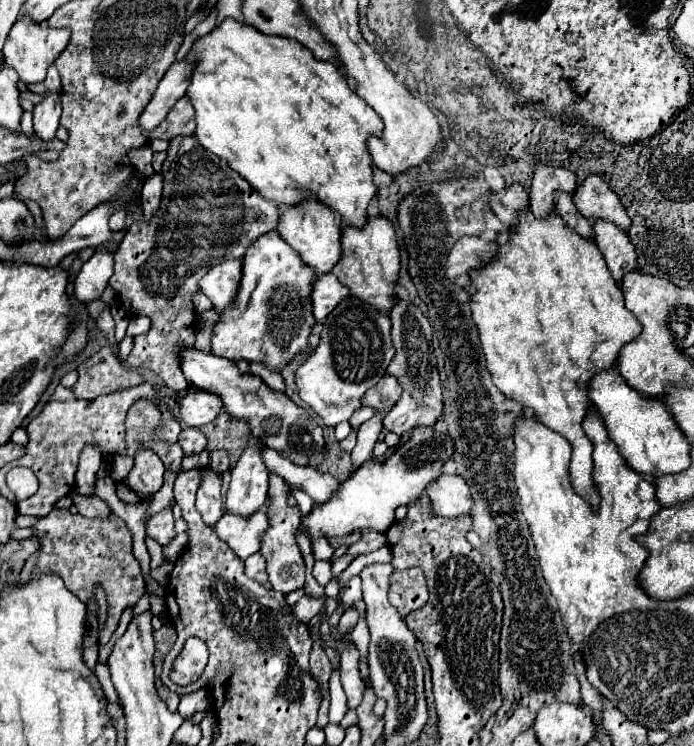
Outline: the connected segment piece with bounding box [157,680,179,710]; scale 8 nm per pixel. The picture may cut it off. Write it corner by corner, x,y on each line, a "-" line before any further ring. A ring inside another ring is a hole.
157,680
157,690
159,690
159,698
169,706
169,710
177,710
179,706
179,696
175,692
171,692
169,688
165,688
161,684
161,680

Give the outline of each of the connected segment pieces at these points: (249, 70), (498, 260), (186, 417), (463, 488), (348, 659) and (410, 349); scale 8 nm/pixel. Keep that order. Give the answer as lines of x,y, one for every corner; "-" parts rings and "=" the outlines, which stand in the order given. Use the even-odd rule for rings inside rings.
227,18
227,20
223,20
223,24
219,24
215,30
211,30
207,36
203,36
203,38
197,38
195,42
193,42
193,46
191,46
191,50
187,52
187,56
185,56
185,60
191,60
191,64
195,64
195,72
191,72
191,86
187,88
187,92
185,92
185,96
191,100
191,104
193,104
193,108
195,108
195,122
197,122
197,128
195,128
195,138
199,140
199,144
203,146
203,148
207,148
209,152
213,152
215,156
219,156
219,158
223,158
235,172
239,172
249,184
251,184
251,188
255,188
263,198
267,198
267,200
273,200
273,202
279,202
279,224
277,224
277,232
279,232
279,236
295,250
295,252
299,252
299,256
303,258
303,262
307,264
307,266
311,266
311,268
315,268
315,272
317,274
323,274
323,272
331,272
331,268
333,268
333,264
341,258
341,242
339,242
339,236
341,236
341,226
335,222
335,212
329,212
329,208
333,208
333,210
337,210
339,212
339,216
341,216
341,220
345,222
345,224
349,224
349,226
363,226
365,224
365,220
367,220
367,206
369,206
369,202
371,202
371,198
375,196
375,184
371,182
371,156
369,156
369,150
367,150
367,146
365,146
365,140
367,140
367,136
369,134
375,134
375,136
379,136
381,134
381,128
383,128
383,124
381,124
381,118
373,112
373,108
371,106
367,106
367,104
363,104
363,100
357,96
357,94
353,94
353,90
349,88
349,84
347,84
347,78
343,76
343,72
341,70
337,70
335,68
335,64
333,62
325,62
325,60
317,60
315,56
313,56
313,52
309,52
305,46
301,46
297,40
291,40
291,38
285,38
285,36
273,36
273,34
263,34
263,32
259,32
255,26
251,26
251,24
239,24
237,20
231,20
231,18
-
305,190
311,190
311,194
315,194
323,204
319,204
319,200
315,200
315,196
311,196
311,200
303,200
303,198
307,198
307,194
309,192
305,192
=
519,210
517,222
499,236
507,234
505,242
497,242
497,252
491,260
487,260
481,268
469,272
471,286
475,292
471,294
471,316
477,324
479,340
483,354
487,358
487,370
491,372
495,386
513,400
521,402
525,408
533,410
533,414
551,430
559,432
573,446
571,456
571,484
575,492
581,496
589,496
591,504
599,504
599,496
593,492
591,468
593,468
593,444
585,436
581,422
587,410
593,406
585,392
587,382
597,370
609,368
615,364
615,358
621,346
633,340
641,326
637,318
625,308
621,286
615,284
609,274
605,260
593,242
593,238
583,238
567,228
559,214
553,210
547,218
535,218
531,212
=
191,388
187,396
183,396
179,402
181,422
185,422
191,428
209,424
221,412
221,408
223,408
223,402
217,394
199,390
199,388
=
439,476
429,484
427,496
431,498
433,512
439,516
459,518
471,514
471,490
461,476
=
347,650
341,654
341,684
347,694
349,710
357,710
363,700
363,678
359,674
359,652
=
405,298
395,300
395,308
391,308
389,320
391,320
391,342
395,348
395,356
387,372
399,380
403,394
397,400
395,408
385,416
383,426
389,432
395,432
397,436
401,436
403,432
411,432
417,424
433,426
437,416
443,412
443,398
441,398
437,360
435,360
433,346
431,346
433,332
431,332
429,320
411,300
405,300

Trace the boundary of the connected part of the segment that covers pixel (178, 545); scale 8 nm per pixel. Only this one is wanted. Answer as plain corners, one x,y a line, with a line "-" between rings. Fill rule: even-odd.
173,538
169,544
163,546
163,556
165,556
165,560
175,562
175,560
181,556
181,552
185,550
185,546
187,546
187,542
177,542
177,538

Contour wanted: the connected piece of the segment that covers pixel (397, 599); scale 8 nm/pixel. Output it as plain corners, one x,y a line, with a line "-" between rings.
407,568
391,574
389,602
405,618
411,610
421,608
427,602
427,584
421,568

